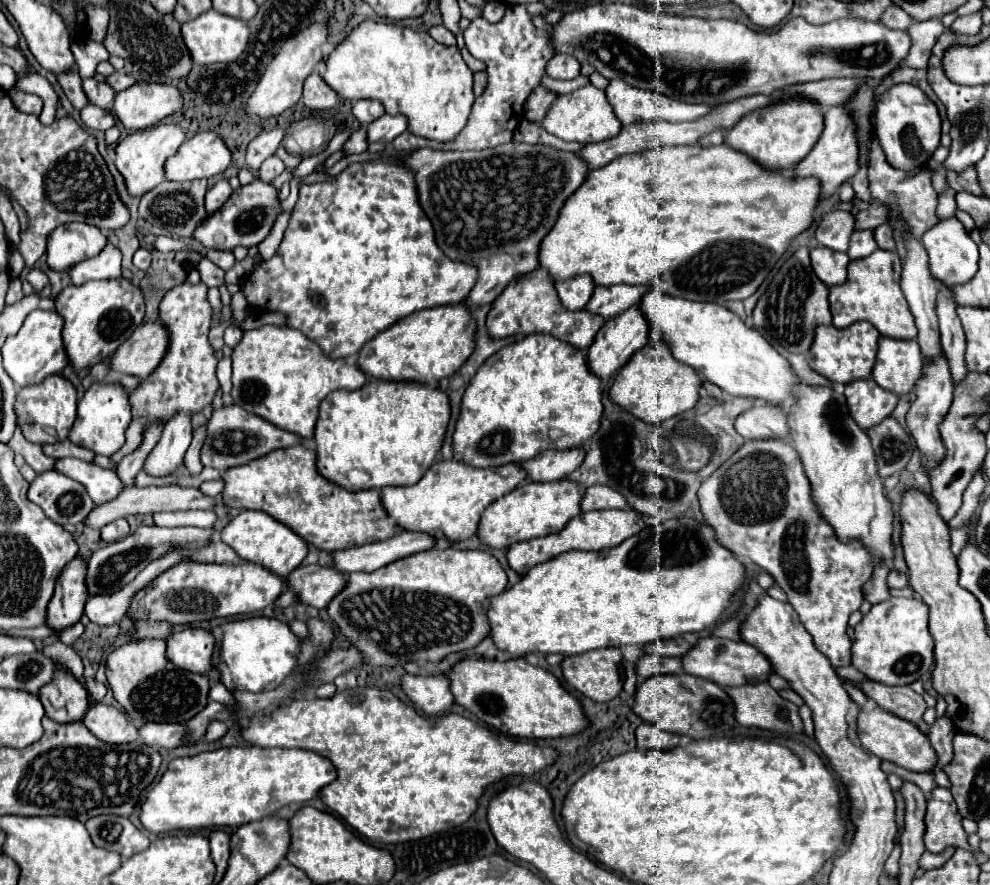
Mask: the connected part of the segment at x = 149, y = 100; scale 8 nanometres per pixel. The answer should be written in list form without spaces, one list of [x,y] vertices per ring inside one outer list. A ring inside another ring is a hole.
[[[134,83],[126,91],[116,93],[114,113],[116,113],[116,117],[122,121],[122,125],[126,129],[148,129],[148,127],[156,125],[158,121],[162,121],[164,117],[170,117],[170,115],[182,111],[182,105],[184,105],[182,93],[174,85],[166,85],[166,83]]]

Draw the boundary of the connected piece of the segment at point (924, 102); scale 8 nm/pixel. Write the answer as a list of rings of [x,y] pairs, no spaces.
[[[910,83],[892,85],[878,97],[874,105],[874,127],[886,159],[890,165],[900,167],[908,173],[920,163],[922,167],[928,165],[932,153],[940,145],[940,123],[942,121],[938,107],[926,97],[922,89]]]

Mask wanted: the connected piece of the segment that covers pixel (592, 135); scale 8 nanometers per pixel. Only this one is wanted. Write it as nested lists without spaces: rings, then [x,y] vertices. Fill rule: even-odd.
[[[586,85],[582,89],[576,89],[570,95],[562,95],[556,105],[548,111],[548,117],[542,121],[542,127],[564,139],[564,141],[576,141],[576,143],[600,143],[606,139],[612,139],[620,133],[622,125],[616,121],[616,115],[612,113],[612,107],[606,99],[606,93],[602,89],[596,89],[594,85]]]

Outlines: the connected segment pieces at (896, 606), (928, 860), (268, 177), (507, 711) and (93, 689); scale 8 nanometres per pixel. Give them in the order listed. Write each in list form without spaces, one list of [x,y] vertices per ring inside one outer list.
[[[890,597],[872,605],[870,613],[854,627],[852,665],[868,679],[884,685],[910,685],[930,671],[934,641],[928,631],[928,607],[916,599]]]
[[[944,849],[944,853],[938,853],[938,855],[932,855],[932,853],[924,853],[922,857],[920,857],[920,861],[918,861],[918,865],[922,867],[922,869],[938,869],[940,865],[944,865],[952,855],[954,855],[954,851],[956,849]]]
[[[274,155],[274,157],[268,157],[264,163],[262,163],[262,167],[260,167],[260,179],[262,181],[266,181],[266,183],[270,183],[274,177],[278,177],[282,171],[284,171],[286,167],[284,167],[284,163]]]
[[[468,657],[456,663],[450,681],[458,705],[510,737],[556,739],[578,735],[590,727],[580,701],[568,693],[550,671],[530,665],[526,659],[486,661],[480,657]]]
[[[86,679],[86,689],[94,701],[102,701],[102,697],[106,695],[106,687],[96,679]]]

